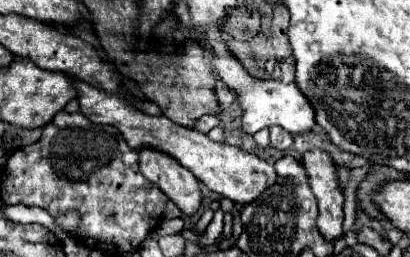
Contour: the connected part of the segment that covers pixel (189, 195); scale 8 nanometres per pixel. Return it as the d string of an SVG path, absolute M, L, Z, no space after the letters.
M142 148L140 172L156 184L182 210L182 214L192 216L198 212L202 204L200 182L190 170L176 164L176 160L170 160L170 156L164 156L158 150Z

